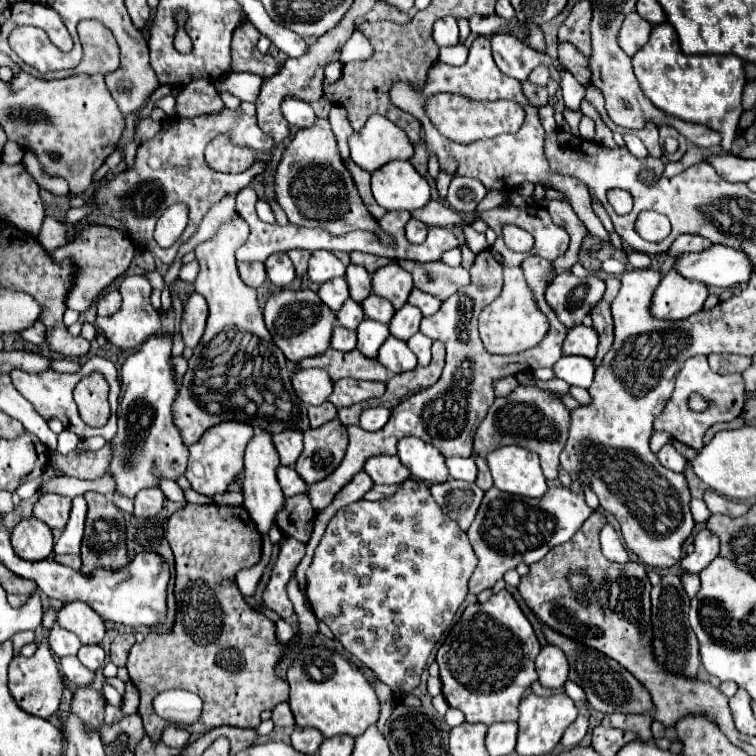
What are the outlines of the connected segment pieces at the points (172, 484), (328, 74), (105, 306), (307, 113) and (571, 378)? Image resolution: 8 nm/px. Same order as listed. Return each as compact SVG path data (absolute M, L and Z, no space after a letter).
M164 479L164 483L160 483L160 489L162 489L162 493L164 493L170 501L186 503L186 499L184 499L184 491L178 487L178 483L176 483L176 481Z
M339 61L330 63L324 70L324 77L330 83L336 82L342 74L343 64Z
M108 291L108 293L102 293L96 301L96 309L98 309L98 315L114 315L120 307L120 295L118 291Z
M292 95L284 97L284 101L282 101L282 115L286 117L288 123L298 125L298 127L310 127L314 123L314 119L316 119L312 107L306 101L296 99Z
M580 355L572 357L560 357L560 361L554 365L556 377L564 379L568 385L578 385L588 389L594 381L596 365L592 359L584 359Z

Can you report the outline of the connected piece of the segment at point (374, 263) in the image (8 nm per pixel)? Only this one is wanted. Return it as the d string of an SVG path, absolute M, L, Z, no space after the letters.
M350 253L350 259L354 265L362 265L368 273L374 273L376 269L384 267L384 265L390 265L392 261L386 259L386 257L378 257L378 255L368 255L368 253Z

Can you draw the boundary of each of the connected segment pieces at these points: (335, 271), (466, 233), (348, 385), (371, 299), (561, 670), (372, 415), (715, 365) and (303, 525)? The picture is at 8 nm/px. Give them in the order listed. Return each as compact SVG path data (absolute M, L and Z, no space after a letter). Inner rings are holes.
M314 251L310 257L310 267L308 267L308 277L314 283L326 283L334 277L344 277L346 267L342 261L330 253L330 251Z
M462 227L462 241L464 241L474 253L488 247L486 237L484 237L482 233L476 233L472 227Z
M340 379L334 383L334 393L328 401L332 401L334 407L350 407L354 403L382 397L386 391L384 383L372 383L372 381L356 381L356 379Z
M368 295L364 301L362 301L362 309L366 313L368 319L374 319L374 321L380 321L384 325L390 323L392 315L396 313L396 309L392 307L392 303L388 303L386 299L378 297L378 295Z
M544 645L536 657L536 671L542 687L562 689L568 679L566 655L554 645Z
M372 407L372 409L366 409L360 415L360 427L366 429L366 431L378 431L388 423L388 419L390 419L390 411L388 409Z
M710 355L708 363L714 373L726 375L726 373L742 373L746 367L750 367L752 361L740 355Z
M308 493L294 495L286 499L286 505L278 515L278 527L282 529L282 533L292 535L302 543L308 543L314 529L314 519L316 513L312 511Z

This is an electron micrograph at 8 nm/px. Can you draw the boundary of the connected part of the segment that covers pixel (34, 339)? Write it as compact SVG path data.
M36 321L34 327L30 325L24 333L20 331L20 337L22 337L24 341L30 341L30 343L34 343L34 345L40 345L40 343L44 341L44 325L42 325L40 321Z

